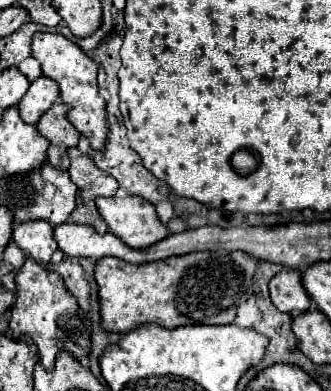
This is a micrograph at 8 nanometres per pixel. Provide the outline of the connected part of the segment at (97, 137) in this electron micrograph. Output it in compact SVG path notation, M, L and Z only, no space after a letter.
M41 31L35 33L31 43L31 55L41 63L43 75L57 81L61 89L61 99L67 105L71 105L67 119L73 123L73 127L89 139L91 149L103 149L107 135L107 121L105 121L105 101L99 97L99 87L97 87L99 65L61 33L41 33Z

